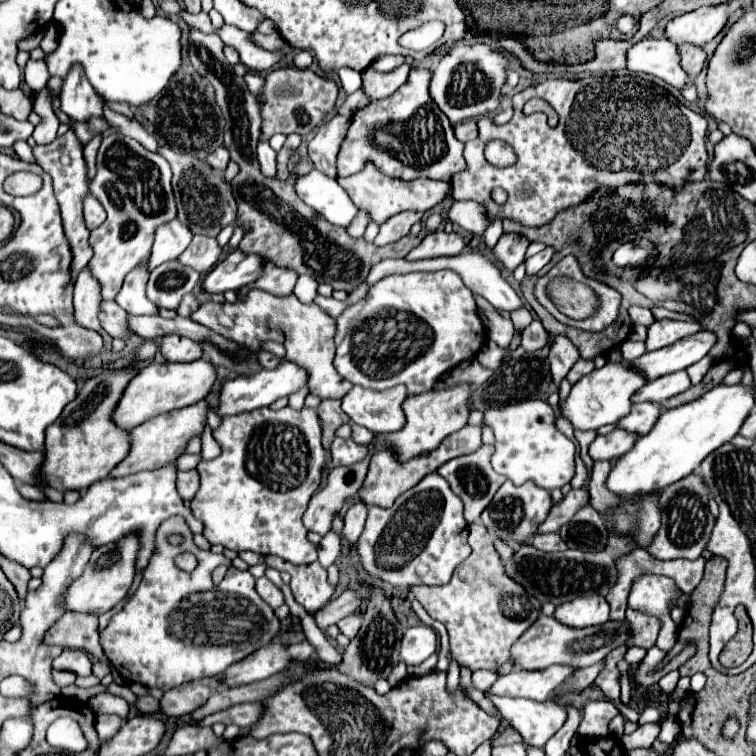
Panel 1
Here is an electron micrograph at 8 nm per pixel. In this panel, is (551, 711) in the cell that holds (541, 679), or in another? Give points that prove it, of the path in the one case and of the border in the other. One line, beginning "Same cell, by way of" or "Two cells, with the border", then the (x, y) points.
Two cells, with the border (486, 695), (492, 695), (492, 697), (523, 697), (531, 698), (531, 700), (538, 701), (545, 701), (548, 699), (555, 698)

